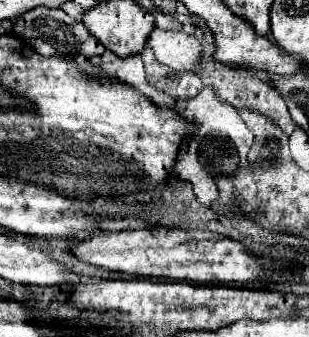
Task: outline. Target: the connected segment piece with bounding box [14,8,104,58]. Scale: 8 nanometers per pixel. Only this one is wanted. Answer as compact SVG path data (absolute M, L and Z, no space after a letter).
M34 8L32 12L24 12L24 16L18 18L18 24L14 24L14 32L24 40L42 38L74 56L82 54L92 58L104 52L104 46L90 36L84 24L78 24L66 12L56 8Z

